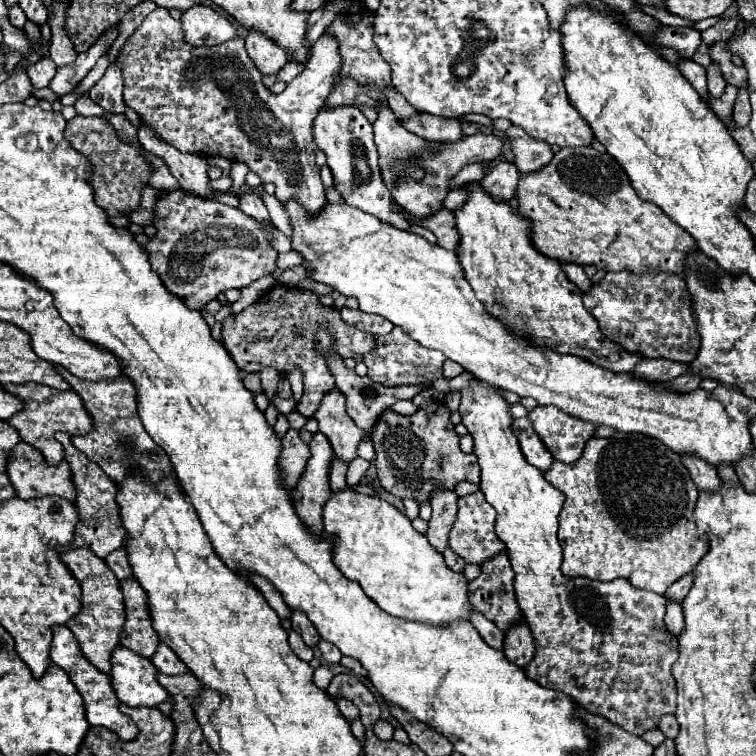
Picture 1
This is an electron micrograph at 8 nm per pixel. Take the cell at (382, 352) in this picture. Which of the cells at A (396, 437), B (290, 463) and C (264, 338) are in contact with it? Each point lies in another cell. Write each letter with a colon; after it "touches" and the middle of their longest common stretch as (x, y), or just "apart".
A: apart
B: apart
C: touches (374, 348)

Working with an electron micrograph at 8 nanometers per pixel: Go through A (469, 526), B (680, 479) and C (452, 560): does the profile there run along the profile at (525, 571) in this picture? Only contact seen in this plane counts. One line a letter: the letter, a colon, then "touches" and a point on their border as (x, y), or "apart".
A: touches (494, 520)
B: touches (562, 549)
C: apart

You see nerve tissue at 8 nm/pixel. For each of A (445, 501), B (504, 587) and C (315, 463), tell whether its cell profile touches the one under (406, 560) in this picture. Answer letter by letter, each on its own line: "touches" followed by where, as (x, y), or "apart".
A: touches (432, 544)
B: touches (469, 597)
C: touches (322, 511)

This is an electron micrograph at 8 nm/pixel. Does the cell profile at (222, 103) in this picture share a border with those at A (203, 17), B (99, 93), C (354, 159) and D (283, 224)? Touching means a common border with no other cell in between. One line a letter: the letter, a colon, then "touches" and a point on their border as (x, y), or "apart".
A: touches (201, 45)
B: touches (123, 82)
C: touches (312, 124)
D: touches (278, 200)

